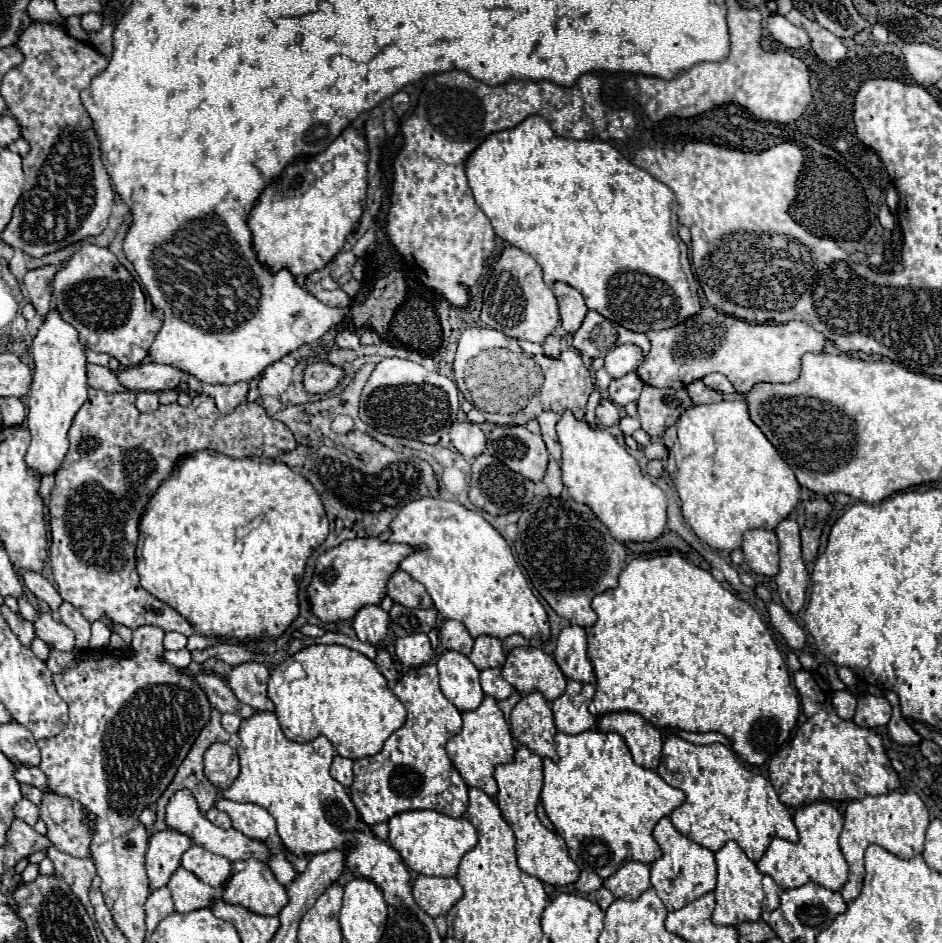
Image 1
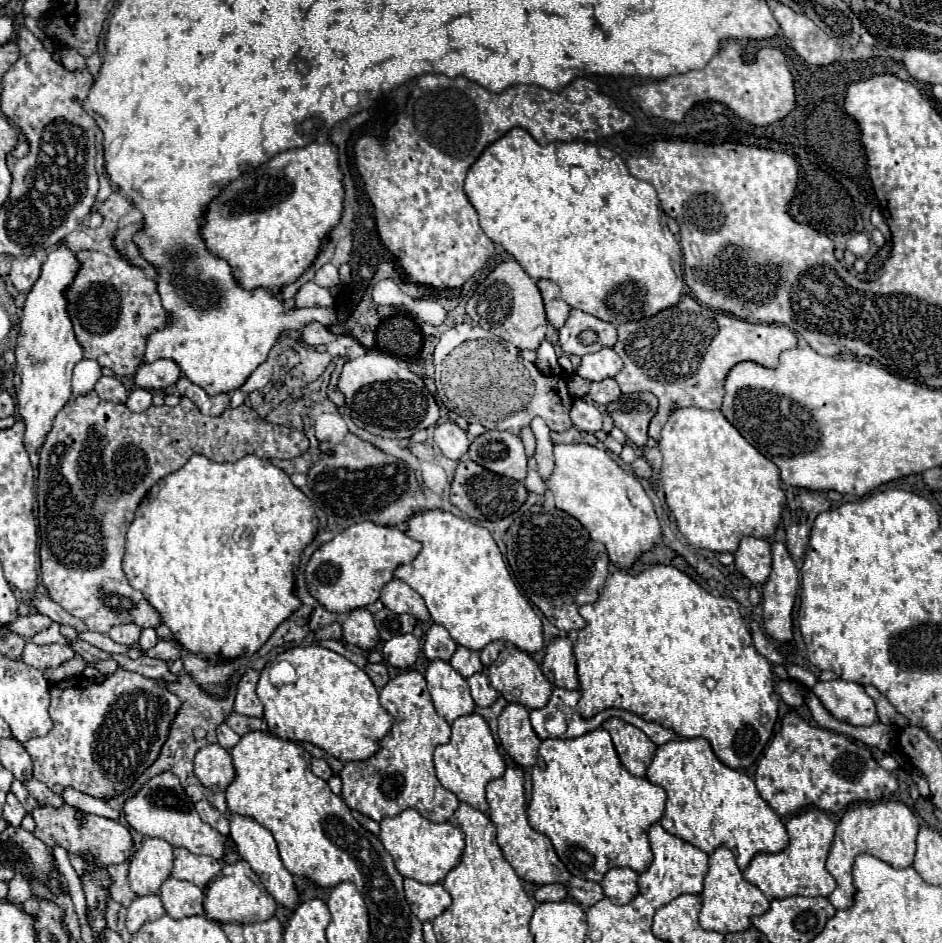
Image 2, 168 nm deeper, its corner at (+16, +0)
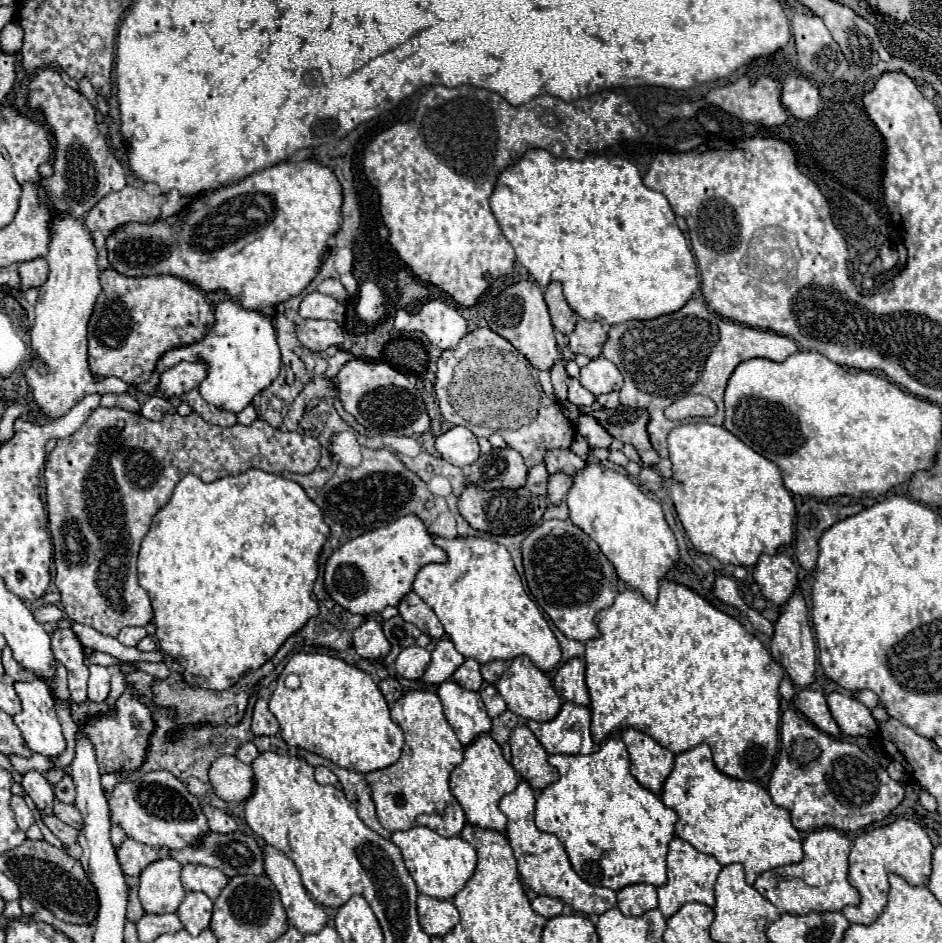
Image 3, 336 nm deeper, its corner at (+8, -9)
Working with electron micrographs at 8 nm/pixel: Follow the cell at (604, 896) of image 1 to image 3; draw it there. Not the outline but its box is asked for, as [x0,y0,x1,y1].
[500,781,616,913]

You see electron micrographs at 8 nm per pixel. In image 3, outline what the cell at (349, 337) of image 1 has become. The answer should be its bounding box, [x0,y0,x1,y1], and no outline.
[296,319,344,353]

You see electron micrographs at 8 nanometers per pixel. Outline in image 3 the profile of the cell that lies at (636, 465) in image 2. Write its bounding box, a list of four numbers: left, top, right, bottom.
[638,467,662,491]

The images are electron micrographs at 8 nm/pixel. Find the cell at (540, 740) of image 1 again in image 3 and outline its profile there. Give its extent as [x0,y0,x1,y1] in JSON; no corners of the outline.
[510,723,560,789]

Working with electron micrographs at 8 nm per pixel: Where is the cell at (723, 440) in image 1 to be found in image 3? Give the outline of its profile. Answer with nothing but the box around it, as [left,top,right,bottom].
[668,421,796,567]

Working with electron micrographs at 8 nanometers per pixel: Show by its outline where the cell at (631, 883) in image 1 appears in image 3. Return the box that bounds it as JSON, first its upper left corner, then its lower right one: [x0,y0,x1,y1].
[618,883,658,917]

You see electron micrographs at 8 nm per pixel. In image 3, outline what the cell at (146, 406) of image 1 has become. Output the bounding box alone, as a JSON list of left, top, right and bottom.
[142,395,170,421]

